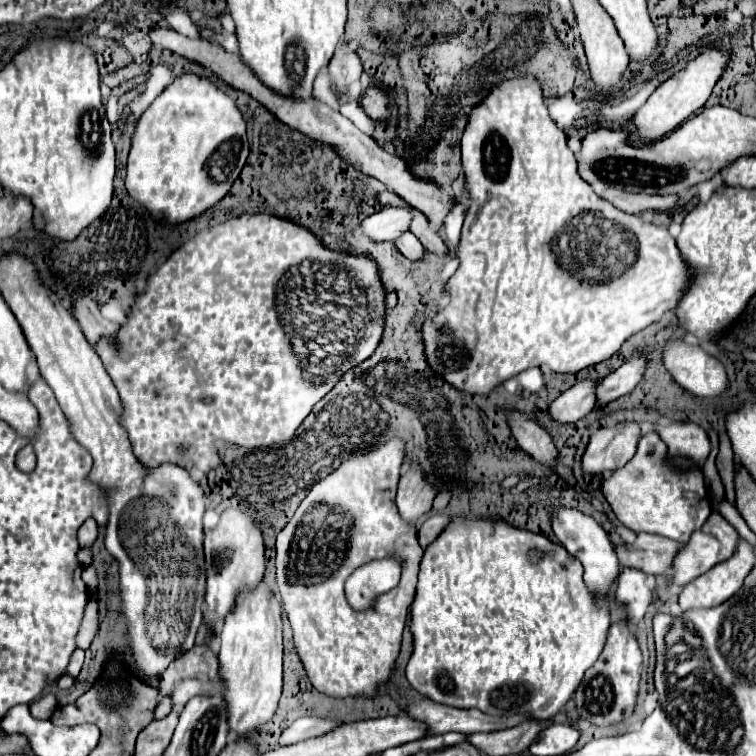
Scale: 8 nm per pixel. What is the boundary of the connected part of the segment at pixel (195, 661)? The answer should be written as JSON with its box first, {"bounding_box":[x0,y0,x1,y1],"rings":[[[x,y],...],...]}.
{"bounding_box":[160,645,222,709],"rings":[[[194,645],[160,675],[160,695],[164,697],[170,693],[174,709],[182,709],[190,697],[214,695],[218,689],[222,689],[222,681],[218,681],[218,655],[208,645]]]}

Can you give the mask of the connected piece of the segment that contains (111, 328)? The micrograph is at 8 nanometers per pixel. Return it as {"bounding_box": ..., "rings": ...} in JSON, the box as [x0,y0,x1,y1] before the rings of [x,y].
{"bounding_box":[74,297,118,345],"rings":[[[90,297],[74,299],[74,317],[78,319],[84,337],[90,345],[96,345],[98,337],[110,337],[118,331],[118,323],[112,323],[100,315],[98,305],[90,301]]]}

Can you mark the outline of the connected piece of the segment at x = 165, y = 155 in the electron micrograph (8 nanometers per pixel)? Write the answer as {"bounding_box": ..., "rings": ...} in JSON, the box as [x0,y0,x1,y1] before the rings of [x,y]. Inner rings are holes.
{"bounding_box":[126,73,246,223],"rings":[[[182,73],[152,101],[136,125],[128,155],[126,189],[152,213],[154,219],[166,219],[166,223],[184,223],[216,205],[228,193],[240,169],[244,167],[246,157],[246,121],[236,103],[208,77]],[[222,143],[232,143],[234,149],[228,151],[234,161],[234,167],[228,175],[226,169],[230,169],[230,165],[226,165],[222,157],[212,157]]]}

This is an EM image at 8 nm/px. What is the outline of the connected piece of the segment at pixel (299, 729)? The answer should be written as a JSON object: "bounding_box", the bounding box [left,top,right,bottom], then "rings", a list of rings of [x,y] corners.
{"bounding_box":[280,717,338,745],"rings":[[[300,717],[290,727],[286,727],[280,735],[280,745],[294,745],[298,741],[306,741],[318,735],[328,733],[330,729],[338,727],[332,719],[318,719],[318,717]]]}

